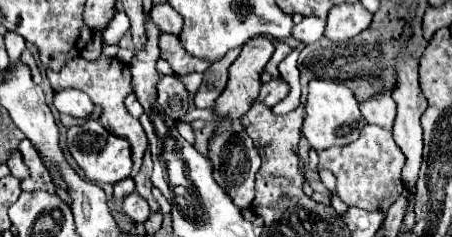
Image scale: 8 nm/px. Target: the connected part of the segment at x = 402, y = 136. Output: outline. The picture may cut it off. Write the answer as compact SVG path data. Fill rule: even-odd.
M405 59L401 61L401 67L397 67L397 79L399 79L399 85L397 85L397 91L393 93L393 99L397 103L397 119L395 119L395 125L393 125L393 137L395 137L395 143L397 147L403 151L405 155L405 167L403 167L403 173L401 173L401 179L403 179L403 185L405 189L411 193L411 199L409 199L409 209L413 207L413 197L415 197L415 183L419 179L419 167L421 167L421 151L423 151L423 131L421 131L421 115L427 107L427 99L423 97L421 93L421 87L419 87L419 73L417 73L417 61L413 59Z

